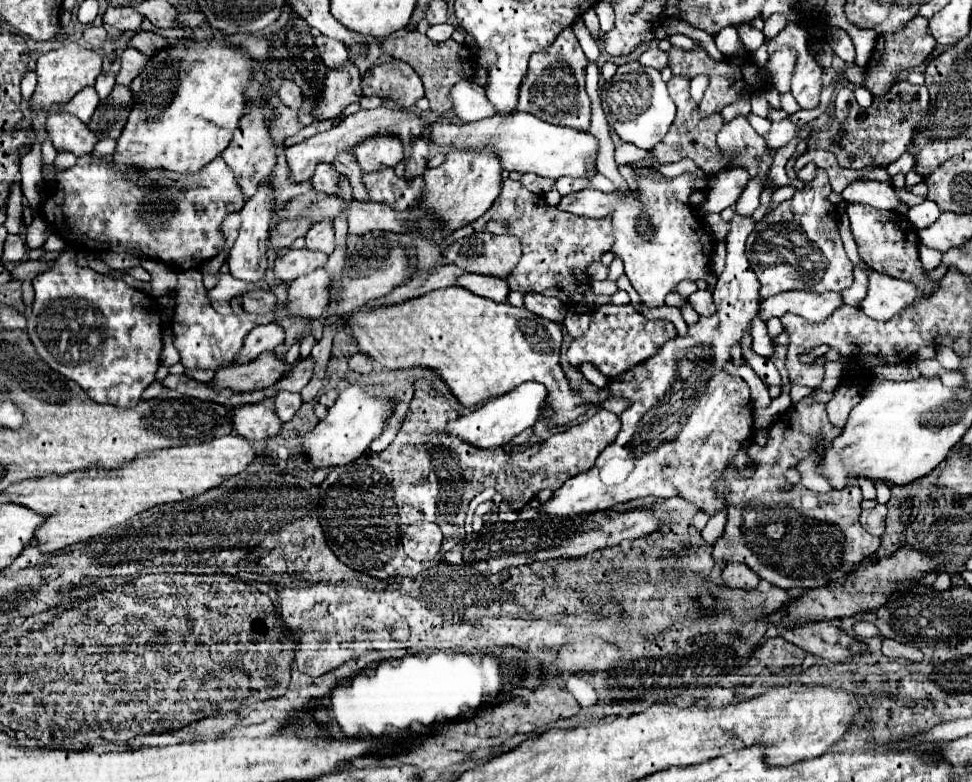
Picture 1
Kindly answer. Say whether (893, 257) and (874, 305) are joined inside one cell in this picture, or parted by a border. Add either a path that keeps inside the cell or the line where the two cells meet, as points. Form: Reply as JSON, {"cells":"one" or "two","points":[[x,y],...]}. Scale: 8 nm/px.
{"cells":"two","points":[[868,268],[888,274],[899,280],[912,282],[921,290],[930,293]]}

